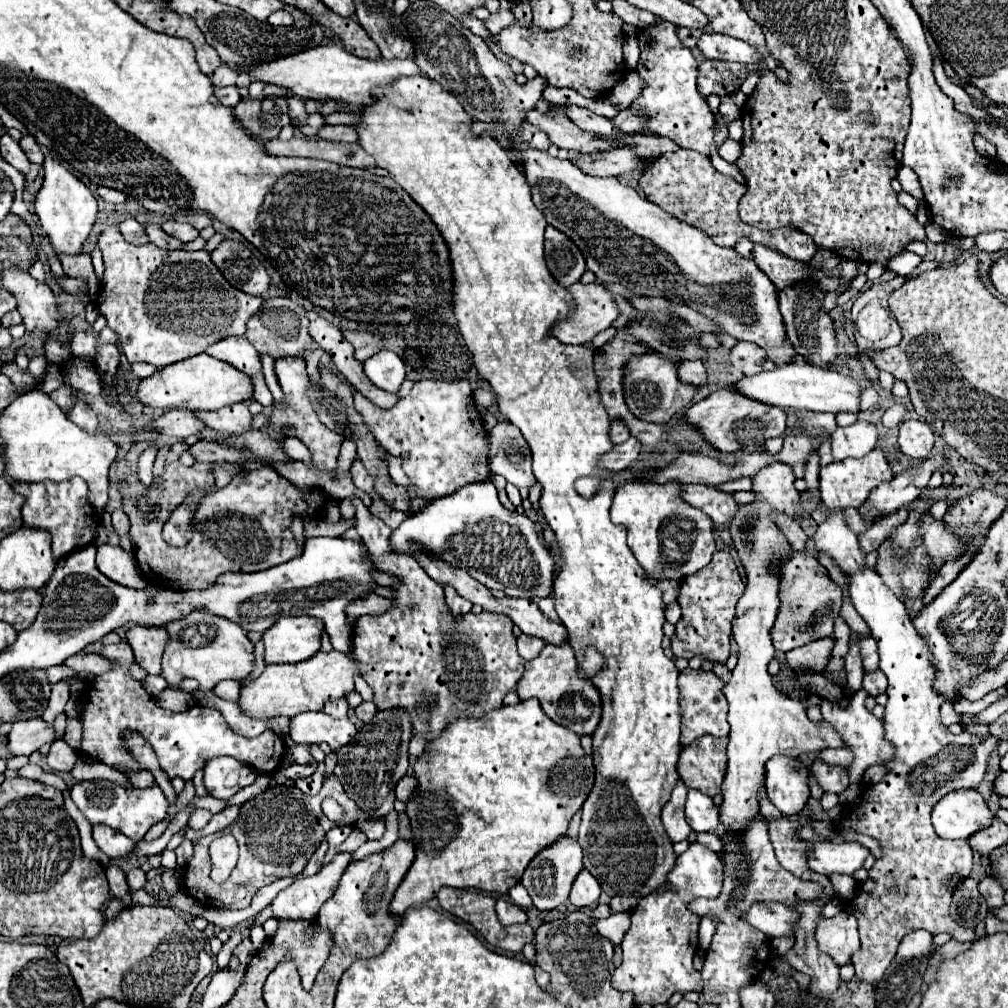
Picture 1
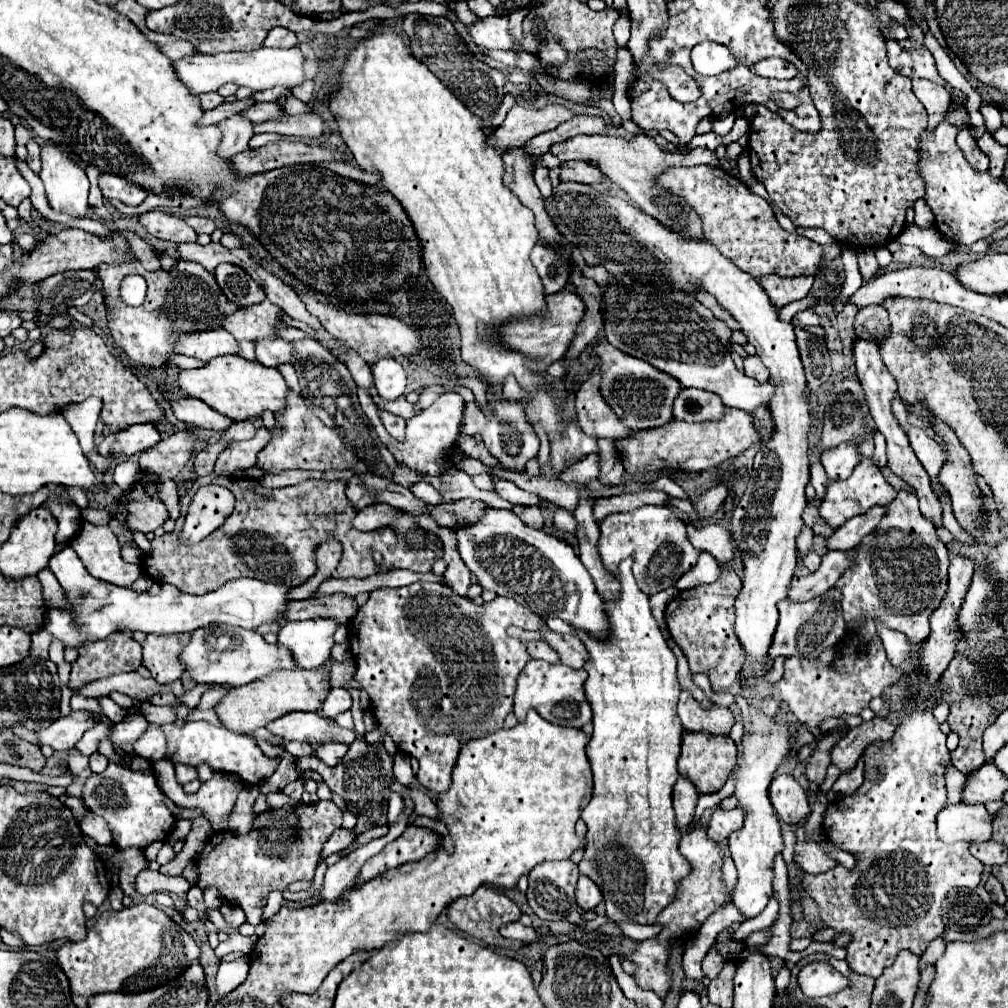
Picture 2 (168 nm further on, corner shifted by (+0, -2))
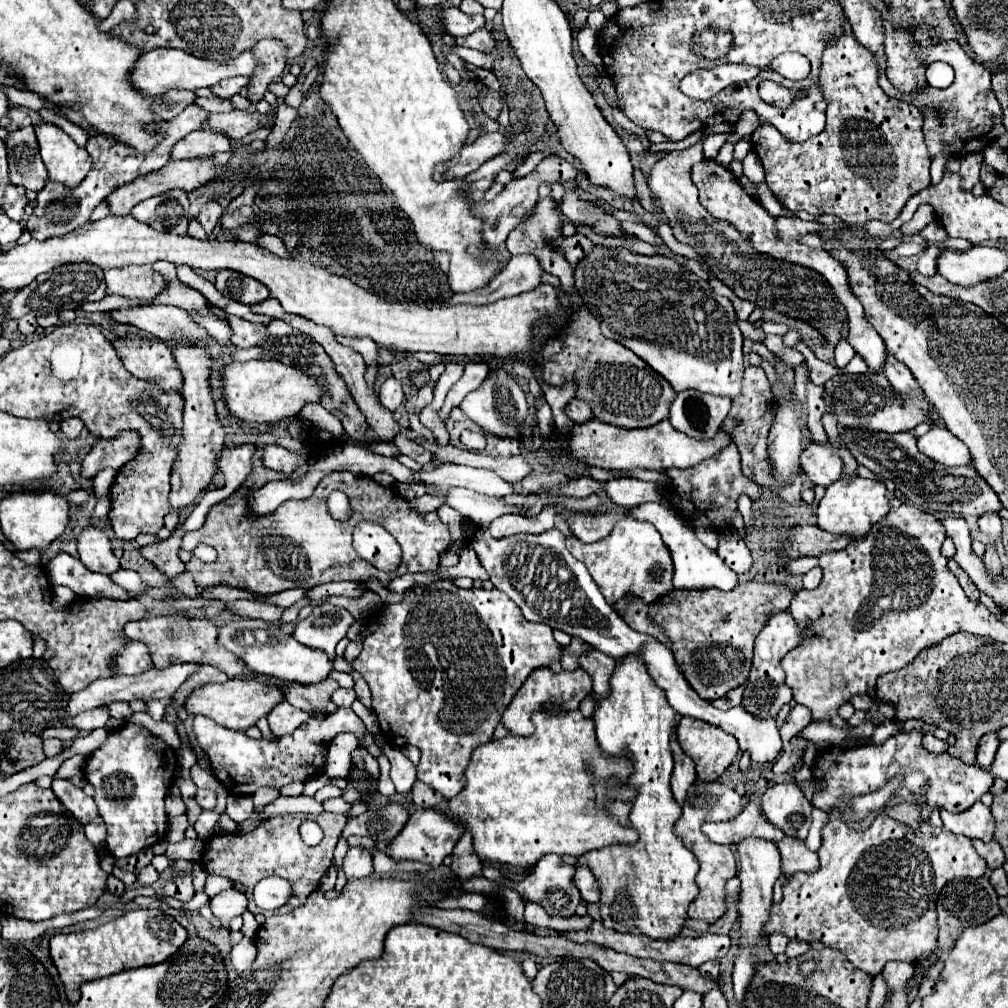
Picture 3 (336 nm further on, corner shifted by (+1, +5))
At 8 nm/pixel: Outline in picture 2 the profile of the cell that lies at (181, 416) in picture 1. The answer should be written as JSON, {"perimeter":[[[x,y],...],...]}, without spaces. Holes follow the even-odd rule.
{"perimeter":[[[134,424],[126,430],[118,430],[110,436],[106,436],[100,446],[98,452],[102,456],[112,456],[112,454],[124,454],[124,456],[132,456],[136,452],[148,450],[154,444],[160,442],[160,432],[154,424]]]}

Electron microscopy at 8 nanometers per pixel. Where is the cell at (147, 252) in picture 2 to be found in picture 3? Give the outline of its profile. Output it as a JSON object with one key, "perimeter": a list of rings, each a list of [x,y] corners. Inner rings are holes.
{"perimeter":[[[159,261],[159,263],[153,263],[153,269],[167,279],[167,289],[163,289],[161,297],[155,299],[155,303],[175,305],[175,307],[181,307],[181,309],[187,309],[187,311],[193,309],[193,311],[209,311],[209,313],[213,313],[213,305],[209,305],[199,291],[183,285],[177,279],[175,265],[171,265],[167,261]]]}

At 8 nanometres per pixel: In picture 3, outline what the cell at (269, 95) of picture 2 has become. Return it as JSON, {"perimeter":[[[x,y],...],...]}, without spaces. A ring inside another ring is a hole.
{"perimeter":[[[233,77],[233,79],[225,79],[225,81],[209,87],[209,89],[213,91],[213,95],[223,97],[223,99],[229,99],[229,97],[233,97],[241,87],[245,87],[247,83],[249,83],[247,77]]]}

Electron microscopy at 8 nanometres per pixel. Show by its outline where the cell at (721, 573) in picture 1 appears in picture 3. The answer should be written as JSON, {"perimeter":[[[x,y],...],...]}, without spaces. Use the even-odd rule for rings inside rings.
{"perimeter":[[[739,583],[733,591],[671,591],[649,605],[649,617],[671,641],[675,663],[685,681],[699,697],[713,701],[747,681],[755,637],[771,613],[789,609],[791,599],[793,593],[787,593],[781,583]]]}

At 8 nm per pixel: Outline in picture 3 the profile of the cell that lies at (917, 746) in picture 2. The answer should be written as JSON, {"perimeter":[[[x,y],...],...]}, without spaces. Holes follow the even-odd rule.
{"perimeter":[[[897,775],[897,777],[893,777],[893,779],[891,779],[891,781],[889,781],[889,783],[887,783],[887,785],[885,785],[885,787],[883,787],[883,789],[879,789],[879,791],[875,791],[875,793],[869,793],[869,795],[865,795],[865,797],[853,797],[853,799],[851,799],[851,801],[849,801],[849,807],[843,807],[843,809],[833,809],[833,811],[831,811],[831,813],[829,813],[829,823],[827,823],[827,825],[825,825],[825,827],[823,827],[823,843],[821,843],[821,847],[819,847],[819,851],[817,851],[817,853],[819,853],[819,857],[821,857],[821,865],[819,865],[819,869],[817,869],[817,871],[813,871],[813,873],[795,873],[795,875],[793,875],[793,877],[791,877],[791,879],[787,879],[787,883],[785,883],[785,889],[783,889],[783,901],[781,901],[781,903],[779,903],[779,905],[773,905],[773,907],[771,907],[771,921],[767,921],[767,925],[765,925],[765,927],[763,927],[763,933],[767,933],[767,937],[769,937],[769,935],[773,935],[773,933],[783,933],[783,935],[785,935],[785,937],[789,937],[789,939],[803,939],[803,941],[807,941],[807,943],[811,943],[811,941],[821,941],[821,943],[823,943],[823,945],[827,945],[827,947],[831,947],[831,949],[839,949],[839,951],[841,951],[841,953],[845,953],[845,957],[847,957],[847,959],[849,959],[849,961],[851,961],[851,963],[853,963],[853,965],[855,965],[855,969],[859,969],[859,971],[865,971],[865,973],[871,973],[871,975],[877,975],[877,973],[881,973],[881,969],[883,969],[883,965],[885,965],[885,963],[887,963],[887,961],[909,961],[909,963],[913,963],[913,961],[917,961],[917,959],[919,959],[919,957],[921,957],[921,955],[925,955],[925,953],[929,953],[929,951],[933,951],[933,949],[937,949],[937,923],[935,923],[935,921],[937,921],[937,915],[935,915],[935,913],[937,913],[937,911],[935,911],[935,901],[937,901],[937,897],[939,897],[939,893],[941,893],[941,889],[943,889],[943,885],[945,885],[945,883],[947,883],[947,881],[951,881],[951,879],[955,879],[955,877],[981,877],[981,875],[983,875],[983,873],[985,873],[985,869],[987,869],[987,865],[985,865],[985,861],[983,861],[983,859],[979,859],[979,857],[977,857],[977,853],[975,853],[975,849],[973,849],[973,845],[971,845],[971,839],[967,839],[967,837],[965,837],[965,836],[964,836],[964,835],[955,835],[955,833],[951,833],[951,831],[947,831],[947,829],[943,829],[943,827],[933,827],[933,825],[921,825],[921,827],[919,827],[919,829],[915,829],[915,831],[913,831],[913,829],[907,829],[907,827],[905,827],[905,825],[901,825],[901,823],[899,823],[899,821],[895,821],[895,819],[891,819],[891,817],[887,817],[887,815],[883,815],[883,813],[879,813],[879,809],[885,809],[885,807],[887,807],[887,801],[889,801],[889,799],[891,799],[891,797],[893,797],[893,791],[895,791],[895,789],[899,789],[899,785],[901,785],[901,779],[903,779],[903,775]],[[873,811],[877,811],[877,813],[879,813],[879,815],[877,815],[877,817],[875,817],[875,819],[873,819],[873,823],[871,823],[871,827],[869,827],[869,829],[867,829],[867,831],[855,831],[855,829],[851,829],[851,827],[849,827],[849,825],[847,825],[847,823],[843,823],[843,819],[841,819],[841,817],[843,817],[843,813],[849,813],[849,815],[851,815],[851,817],[853,817],[853,819],[855,819],[855,821],[859,821],[859,819],[863,819],[863,817],[867,817],[867,813],[873,813]]]}

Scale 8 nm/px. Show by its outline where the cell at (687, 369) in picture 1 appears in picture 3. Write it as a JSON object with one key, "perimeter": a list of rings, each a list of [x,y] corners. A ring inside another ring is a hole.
{"perimeter":[[[681,391],[671,405],[671,425],[673,429],[687,433],[695,439],[713,439],[721,429],[727,413],[731,409],[731,399],[715,397],[699,391]]]}

